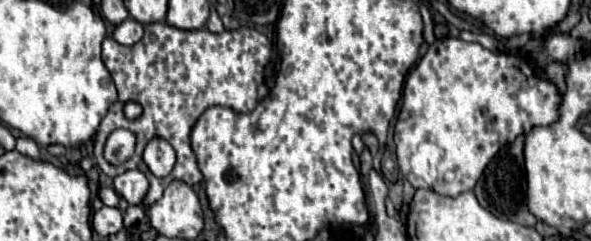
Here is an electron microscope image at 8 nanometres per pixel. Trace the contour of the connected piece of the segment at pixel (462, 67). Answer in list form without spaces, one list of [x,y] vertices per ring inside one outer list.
[[[443,38],[443,40],[435,40],[427,54],[421,58],[421,62],[409,72],[409,78],[405,82],[405,90],[403,90],[403,104],[401,104],[401,112],[397,116],[397,124],[395,124],[395,144],[397,144],[397,162],[399,162],[399,172],[405,180],[409,180],[415,188],[431,188],[437,194],[443,196],[459,196],[461,192],[469,192],[475,188],[477,180],[481,178],[485,166],[489,164],[489,160],[499,152],[499,148],[507,142],[513,142],[519,134],[527,134],[533,126],[547,126],[551,122],[555,122],[559,118],[559,104],[561,104],[561,94],[557,92],[555,84],[545,82],[537,76],[537,72],[525,64],[521,58],[517,56],[507,56],[501,52],[491,52],[487,48],[483,48],[477,42],[465,42],[461,38]]]

